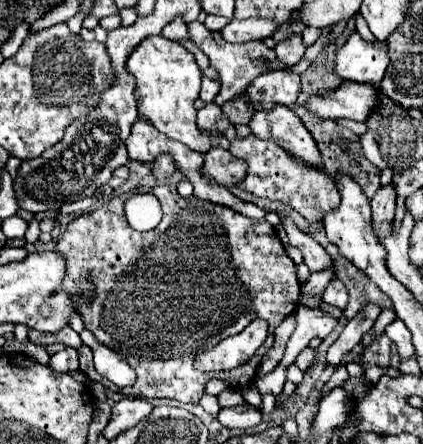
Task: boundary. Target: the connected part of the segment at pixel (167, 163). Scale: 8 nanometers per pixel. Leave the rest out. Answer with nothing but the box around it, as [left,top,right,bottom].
[151,154,175,178]

